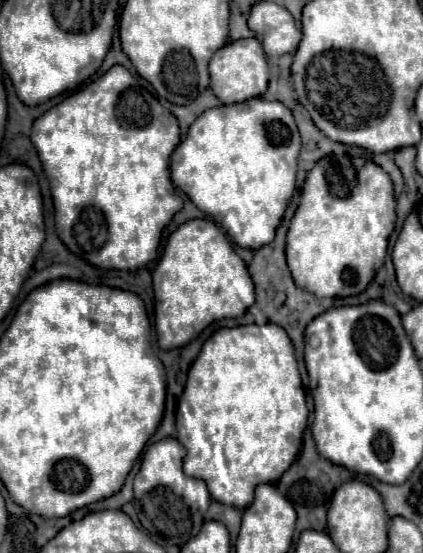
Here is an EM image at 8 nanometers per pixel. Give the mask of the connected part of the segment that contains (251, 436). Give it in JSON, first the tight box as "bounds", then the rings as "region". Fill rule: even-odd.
{"bounds":[177,325,309,509],"region":[[[239,325],[215,331],[193,361],[184,391],[178,399],[177,439],[187,452],[183,471],[189,477],[203,479],[215,501],[237,509],[249,507],[255,487],[259,483],[277,483],[298,458],[309,415],[306,398],[307,392],[293,355],[293,343],[279,325]]]}

